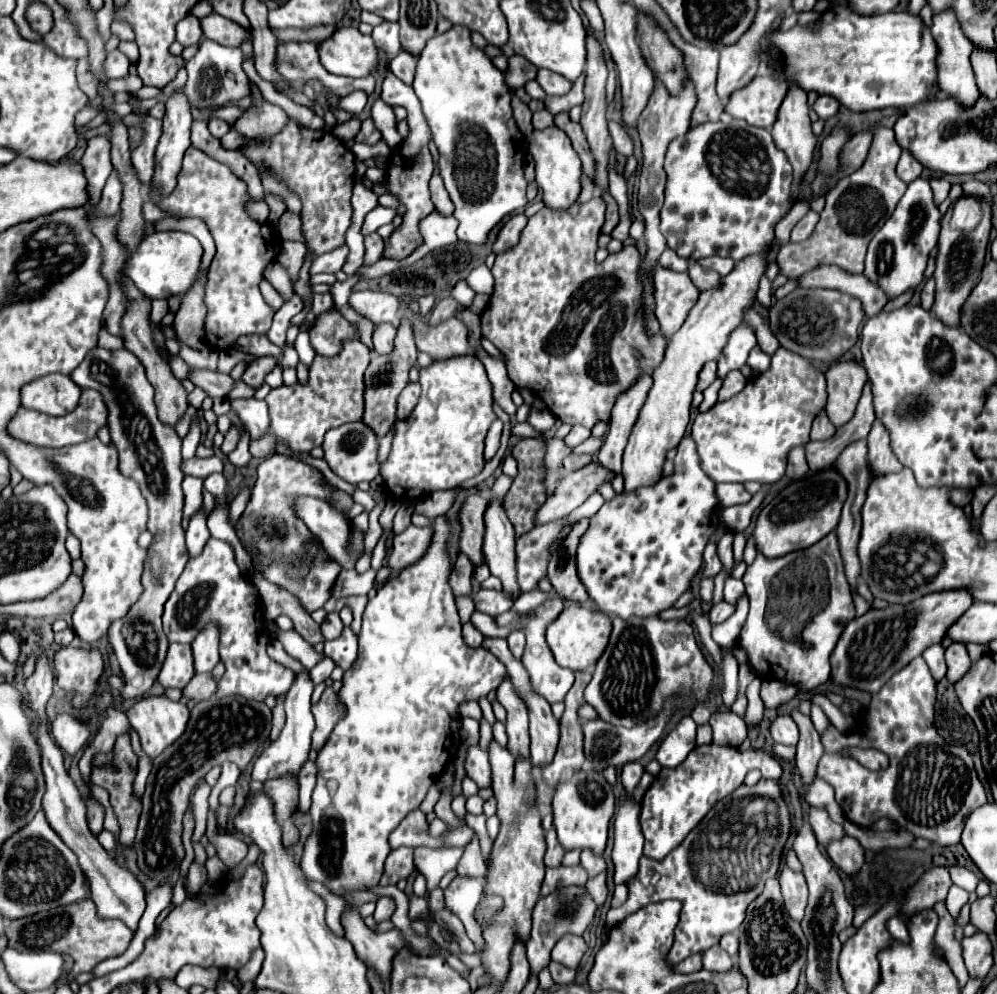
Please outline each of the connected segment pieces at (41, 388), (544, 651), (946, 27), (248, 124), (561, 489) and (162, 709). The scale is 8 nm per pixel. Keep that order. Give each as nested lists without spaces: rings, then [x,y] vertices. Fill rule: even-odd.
[[[48,374],[22,388],[22,404],[50,416],[66,416],[78,406],[80,394],[82,390],[70,376]]]
[[[552,596],[548,598],[546,602],[542,602],[538,608],[530,610],[528,612],[528,624],[526,624],[526,614],[520,614],[520,612],[514,612],[514,610],[508,610],[504,614],[500,614],[496,618],[496,622],[500,626],[508,626],[508,624],[522,624],[522,632],[526,634],[526,648],[524,648],[524,656],[522,656],[522,664],[530,676],[530,686],[536,694],[540,694],[542,698],[546,698],[550,704],[554,702],[562,702],[564,696],[568,694],[568,690],[572,688],[574,684],[574,672],[572,670],[566,670],[566,668],[560,668],[556,662],[554,662],[554,656],[550,654],[550,648],[546,644],[546,628],[558,618],[558,614],[562,612],[564,608],[564,602],[558,598],[558,596]]]
[[[944,8],[942,12],[934,14],[932,18],[932,34],[934,34],[934,40],[938,42],[938,48],[940,48],[940,56],[938,56],[938,86],[942,86],[944,92],[948,92],[950,96],[958,98],[962,104],[970,106],[970,102],[974,102],[978,96],[980,96],[980,90],[976,86],[976,78],[974,78],[974,70],[972,70],[972,64],[970,64],[970,50],[972,50],[972,42],[964,36],[962,32],[962,26],[954,14],[954,10],[950,8]]]
[[[256,84],[250,88],[252,106],[244,110],[244,114],[234,122],[234,130],[238,130],[246,138],[264,138],[276,134],[282,124],[286,124],[286,112],[280,106],[266,102]]]
[[[588,464],[576,472],[564,474],[558,480],[556,490],[552,494],[548,494],[546,502],[538,508],[538,512],[534,516],[534,524],[540,526],[540,524],[548,524],[552,520],[564,518],[566,514],[576,510],[580,504],[584,504],[586,498],[590,494],[594,494],[598,490],[598,486],[602,482],[606,482],[610,476],[612,476],[612,472],[608,472],[600,464]]]
[[[148,696],[136,702],[126,716],[136,728],[144,752],[150,758],[156,758],[164,748],[182,736],[190,712],[186,704],[172,702],[166,696]]]

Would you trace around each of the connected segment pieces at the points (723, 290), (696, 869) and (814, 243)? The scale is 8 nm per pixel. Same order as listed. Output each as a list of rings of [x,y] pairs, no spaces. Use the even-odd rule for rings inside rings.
[[[766,254],[744,258],[734,266],[734,270],[726,278],[722,278],[722,286],[718,290],[702,292],[682,328],[670,338],[666,356],[652,374],[654,384],[648,392],[648,398],[640,410],[628,446],[624,450],[624,462],[622,462],[624,490],[636,490],[638,486],[650,486],[660,480],[666,452],[680,444],[684,430],[688,426],[692,392],[698,382],[698,372],[708,360],[718,360],[722,348],[726,346],[728,334],[740,326],[742,312],[748,306],[754,306],[758,280],[766,270],[764,258]]]
[[[760,780],[754,786],[742,784],[736,788],[730,796],[720,800],[706,816],[704,820],[662,860],[650,860],[646,856],[640,858],[640,870],[638,874],[626,884],[630,890],[628,900],[618,906],[610,908],[606,916],[608,928],[612,928],[616,922],[622,922],[626,916],[632,912],[638,912],[640,908],[652,904],[652,902],[662,902],[662,900],[680,900],[682,902],[682,912],[680,912],[680,922],[674,930],[674,946],[668,954],[670,964],[678,964],[680,960],[712,948],[718,944],[718,940],[734,932],[744,918],[746,906],[750,900],[754,900],[760,892],[762,886],[768,878],[778,874],[778,862],[784,850],[784,844],[790,834],[790,812],[788,806],[782,798],[780,786],[774,780]]]
[[[874,126],[874,142],[866,162],[854,174],[842,178],[834,190],[826,194],[826,204],[812,236],[800,244],[788,242],[778,250],[776,264],[782,276],[794,280],[820,264],[834,264],[848,272],[864,272],[864,256],[870,238],[876,230],[880,230],[882,222],[886,222],[886,214],[890,218],[898,198],[906,192],[906,182],[902,182],[896,174],[900,150],[902,148],[890,128]]]

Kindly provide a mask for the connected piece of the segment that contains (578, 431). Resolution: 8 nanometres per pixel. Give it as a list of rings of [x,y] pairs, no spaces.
[[[572,426],[572,430],[570,430],[570,434],[564,438],[564,444],[566,446],[570,446],[570,448],[574,448],[574,446],[578,446],[578,444],[582,444],[586,438],[590,438],[590,432],[584,428],[584,426]]]

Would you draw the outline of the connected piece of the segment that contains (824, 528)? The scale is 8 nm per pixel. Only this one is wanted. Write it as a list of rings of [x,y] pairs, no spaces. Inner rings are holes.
[[[832,468],[790,482],[760,510],[756,526],[752,530],[756,550],[766,558],[780,558],[816,544],[836,528],[844,500],[846,480]]]

